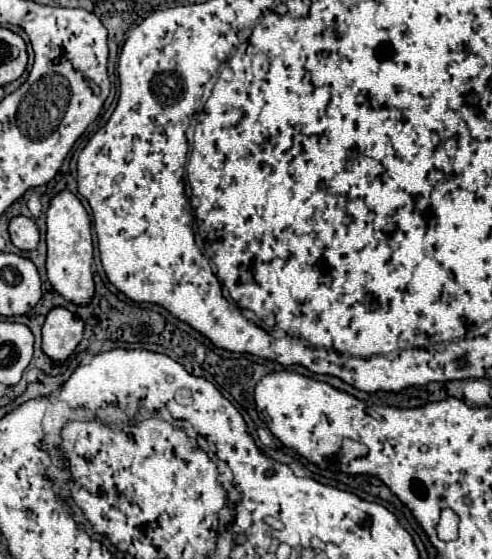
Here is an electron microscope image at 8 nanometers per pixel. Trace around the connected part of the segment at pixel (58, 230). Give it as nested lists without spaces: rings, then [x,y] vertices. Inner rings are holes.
[[[62,190],[50,200],[46,212],[46,228],[48,228],[46,230],[46,246],[48,246],[46,272],[50,284],[66,300],[72,300],[76,304],[88,304],[94,294],[94,280],[92,280],[94,248],[92,248],[92,230],[90,230],[92,226],[86,208],[70,190]]]

